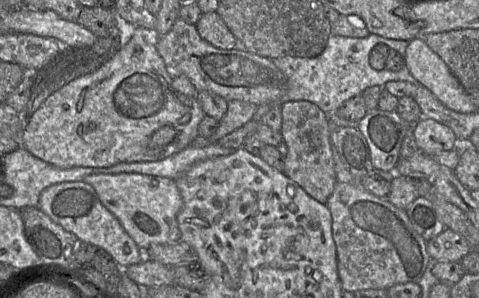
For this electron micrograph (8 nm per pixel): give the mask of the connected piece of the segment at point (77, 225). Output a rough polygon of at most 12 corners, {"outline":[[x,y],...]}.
{"outline":[[84,181],[45,188],[38,208],[122,268],[146,257]]}

